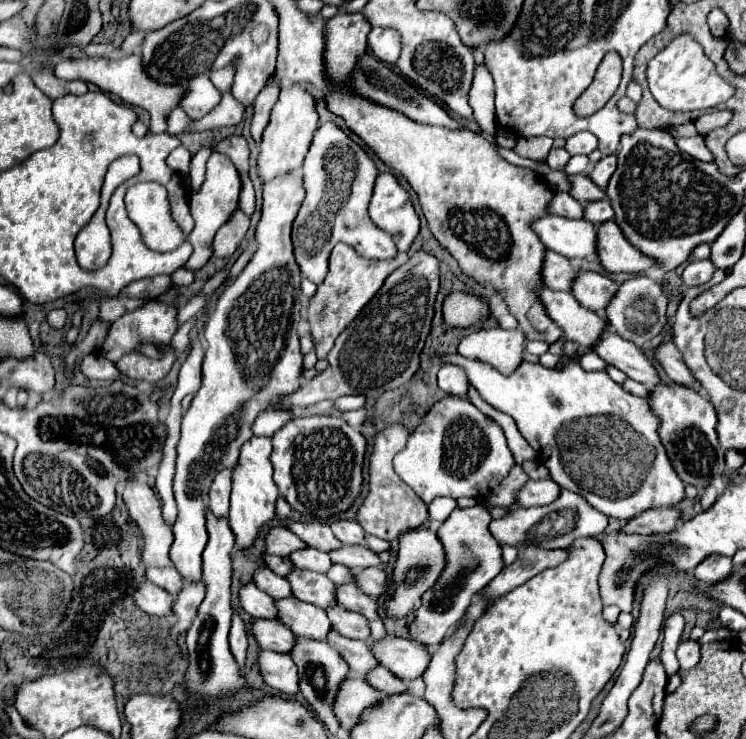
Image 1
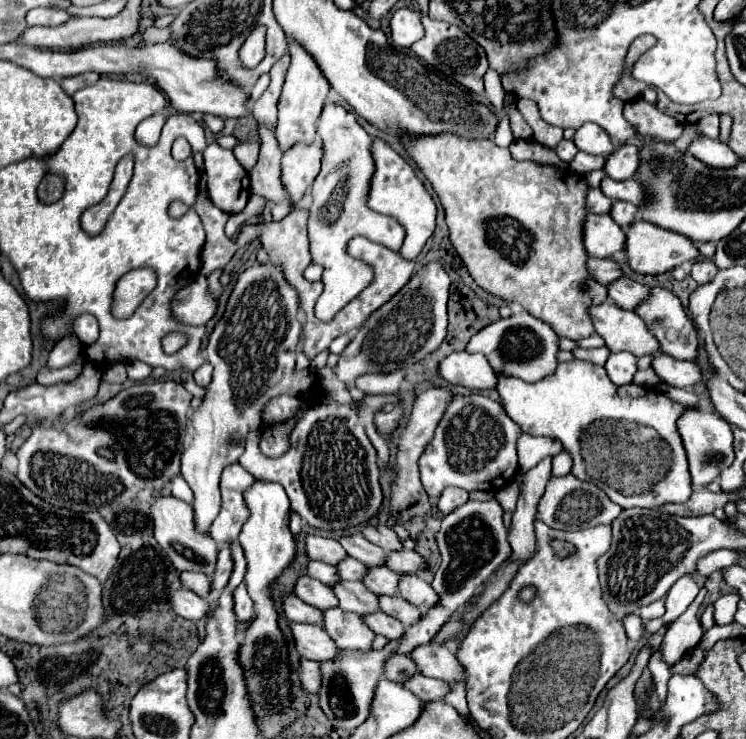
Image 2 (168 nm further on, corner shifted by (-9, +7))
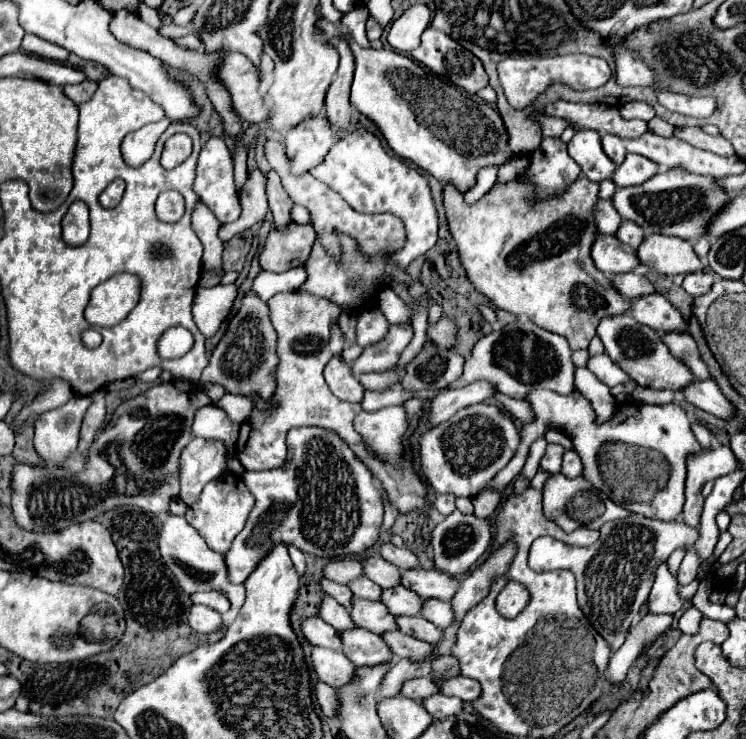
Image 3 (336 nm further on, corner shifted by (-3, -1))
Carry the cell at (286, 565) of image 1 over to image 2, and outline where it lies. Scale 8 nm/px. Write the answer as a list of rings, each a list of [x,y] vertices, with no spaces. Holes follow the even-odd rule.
[[[312,560],[308,564],[308,576],[316,578],[316,580],[320,580],[324,584],[330,584],[330,586],[334,586],[334,584],[340,582],[340,576],[338,576],[338,572],[336,572],[334,566],[324,564],[324,562],[316,562],[316,560]]]

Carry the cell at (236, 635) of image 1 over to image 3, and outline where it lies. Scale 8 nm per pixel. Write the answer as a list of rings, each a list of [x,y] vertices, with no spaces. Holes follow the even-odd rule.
[[[168,514],[164,518],[162,530],[158,534],[158,548],[160,548],[162,562],[172,570],[172,574],[176,576],[176,580],[184,592],[192,594],[192,592],[200,592],[200,590],[216,590],[216,592],[222,592],[232,602],[234,612],[238,612],[242,608],[244,586],[236,586],[236,584],[228,582],[228,574],[224,568],[224,556],[210,550],[208,544],[204,542],[204,538],[198,534],[198,530],[194,526],[190,526],[184,516]]]

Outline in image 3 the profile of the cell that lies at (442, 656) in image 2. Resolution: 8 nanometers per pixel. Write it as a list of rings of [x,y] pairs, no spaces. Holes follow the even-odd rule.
[[[456,676],[456,678],[446,678],[436,682],[438,690],[446,696],[456,696],[464,702],[472,702],[476,696],[480,696],[480,684],[472,678],[466,676]]]

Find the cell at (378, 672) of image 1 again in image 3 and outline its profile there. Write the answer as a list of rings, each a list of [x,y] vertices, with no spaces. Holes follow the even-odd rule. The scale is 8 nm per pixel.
[[[432,694],[428,698],[424,698],[422,706],[426,708],[428,714],[432,714],[432,718],[448,718],[456,712],[462,710],[462,700],[456,700],[456,698],[450,698],[450,696],[444,696],[444,694]]]

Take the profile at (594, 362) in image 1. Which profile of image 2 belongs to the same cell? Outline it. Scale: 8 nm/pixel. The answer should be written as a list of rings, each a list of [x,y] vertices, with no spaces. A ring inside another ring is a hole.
[[[630,352],[610,354],[610,358],[606,362],[606,372],[614,384],[618,384],[618,386],[630,384],[634,378],[634,372],[636,372],[636,358]]]

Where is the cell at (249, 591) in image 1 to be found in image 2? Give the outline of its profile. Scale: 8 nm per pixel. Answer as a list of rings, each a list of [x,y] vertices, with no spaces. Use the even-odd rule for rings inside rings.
[[[294,594],[284,596],[284,612],[290,622],[302,622],[302,624],[320,624],[322,626],[322,610],[302,602]]]

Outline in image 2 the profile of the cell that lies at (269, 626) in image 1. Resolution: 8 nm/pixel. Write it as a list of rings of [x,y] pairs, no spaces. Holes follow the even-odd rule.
[[[290,622],[290,628],[294,634],[296,650],[300,652],[302,658],[320,662],[320,660],[332,660],[336,656],[338,646],[326,634],[324,628],[314,624],[294,624],[294,622]]]

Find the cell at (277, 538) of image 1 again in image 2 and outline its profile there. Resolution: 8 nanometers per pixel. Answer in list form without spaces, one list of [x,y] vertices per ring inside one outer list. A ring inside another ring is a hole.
[[[310,536],[306,540],[306,554],[312,560],[320,560],[326,564],[338,564],[338,560],[346,560],[346,550],[330,538],[320,538],[320,536]]]

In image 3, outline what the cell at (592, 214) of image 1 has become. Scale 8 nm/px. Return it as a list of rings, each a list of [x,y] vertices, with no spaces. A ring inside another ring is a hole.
[[[624,220],[616,232],[618,240],[626,246],[632,246],[632,248],[638,248],[640,246],[640,240],[644,240],[644,232],[638,224],[630,222],[630,220]]]

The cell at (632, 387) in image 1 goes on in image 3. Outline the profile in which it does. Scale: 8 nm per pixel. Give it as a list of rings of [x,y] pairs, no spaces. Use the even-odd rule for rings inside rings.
[[[692,420],[692,432],[696,436],[696,440],[702,444],[702,446],[712,446],[712,434],[708,432],[706,426],[702,426],[698,420]]]

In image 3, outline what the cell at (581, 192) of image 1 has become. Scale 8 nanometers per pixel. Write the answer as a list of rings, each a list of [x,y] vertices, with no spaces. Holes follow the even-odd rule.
[[[680,168],[662,170],[638,186],[618,188],[612,196],[612,204],[616,212],[624,220],[632,220],[640,228],[644,228],[644,234],[666,234],[684,240],[694,240],[704,236],[704,228],[708,220],[726,202],[728,202],[728,194],[714,184],[714,178],[690,174]]]

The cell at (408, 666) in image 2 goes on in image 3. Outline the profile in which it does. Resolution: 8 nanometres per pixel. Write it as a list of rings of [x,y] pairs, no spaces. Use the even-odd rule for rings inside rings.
[[[412,678],[412,680],[406,680],[402,684],[402,690],[400,690],[400,694],[404,694],[406,698],[412,698],[412,700],[424,700],[426,696],[432,696],[436,692],[438,692],[438,688],[432,682],[432,678]]]

